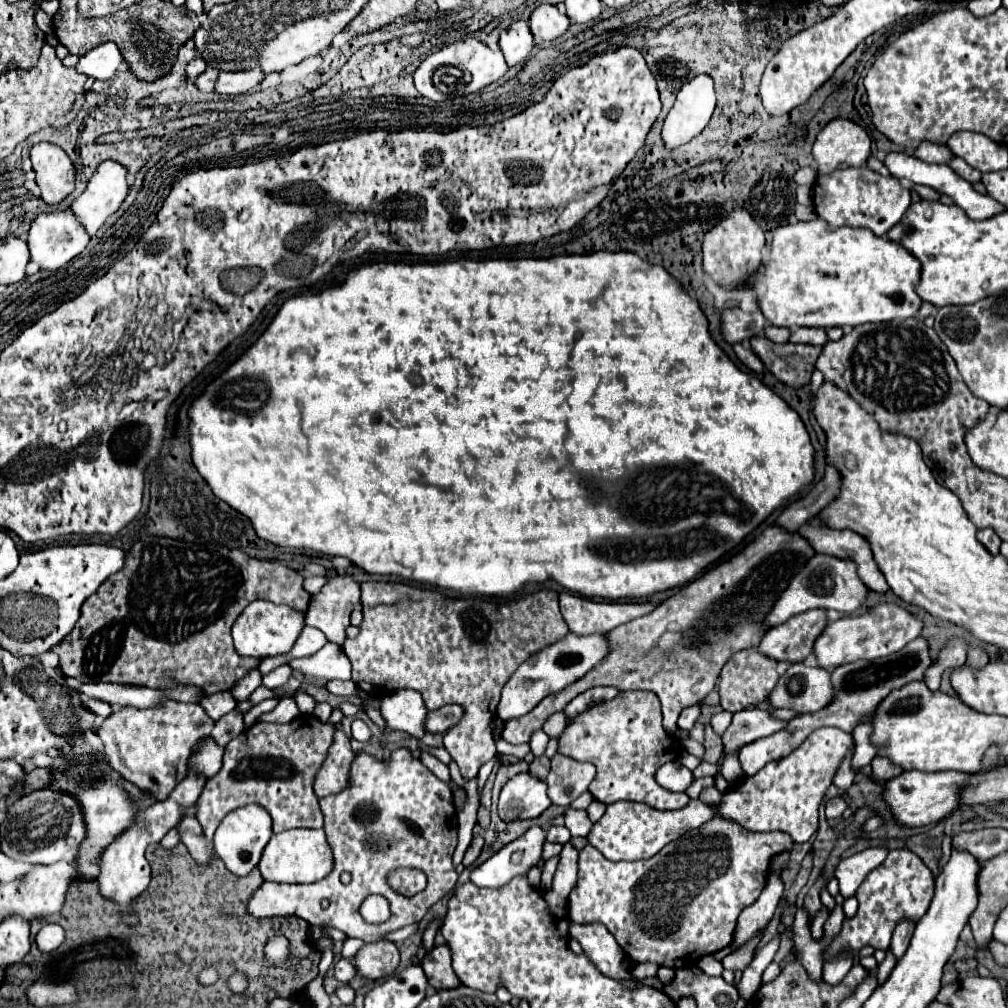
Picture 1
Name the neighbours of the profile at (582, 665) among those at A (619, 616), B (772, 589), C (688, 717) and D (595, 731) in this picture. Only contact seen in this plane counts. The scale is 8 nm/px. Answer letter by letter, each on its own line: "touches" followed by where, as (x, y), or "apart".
A: touches (587, 634)
B: touches (568, 685)
C: apart
D: apart

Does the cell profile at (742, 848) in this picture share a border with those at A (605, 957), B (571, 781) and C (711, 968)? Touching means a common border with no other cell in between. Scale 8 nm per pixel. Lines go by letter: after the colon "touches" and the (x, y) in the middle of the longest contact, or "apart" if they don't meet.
A: touches (607, 929)
B: apart
C: touches (701, 956)

